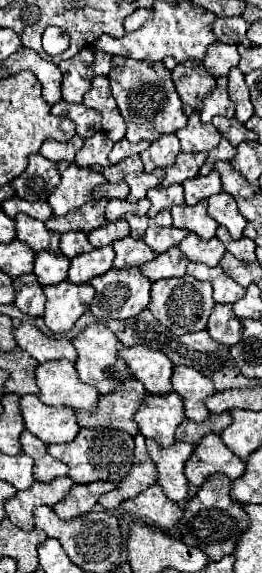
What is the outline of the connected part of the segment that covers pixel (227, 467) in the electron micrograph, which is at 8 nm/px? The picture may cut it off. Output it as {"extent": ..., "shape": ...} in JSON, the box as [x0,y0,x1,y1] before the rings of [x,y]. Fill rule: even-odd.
{"extent":[184,434,246,488],"shape":[[[206,434],[186,462],[184,474],[192,486],[200,488],[200,484],[204,484],[212,474],[226,474],[236,480],[244,474],[244,468],[246,462],[232,454],[218,434]]]}

